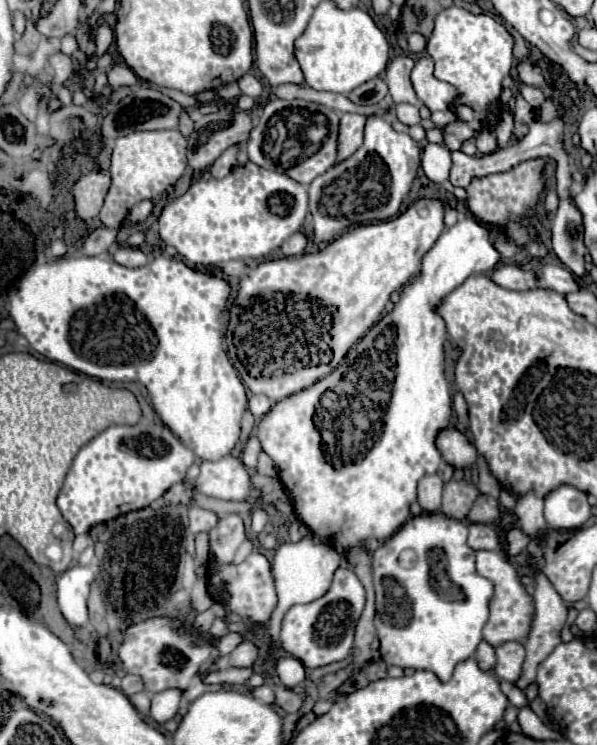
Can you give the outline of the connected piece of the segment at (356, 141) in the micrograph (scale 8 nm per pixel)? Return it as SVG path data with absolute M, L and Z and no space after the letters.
M342 114L340 116L338 160L336 160L336 164L350 158L362 146L364 122L366 122L366 116L360 116L360 114Z

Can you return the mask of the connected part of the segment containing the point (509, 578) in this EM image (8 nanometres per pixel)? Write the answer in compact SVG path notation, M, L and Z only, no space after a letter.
M478 550L476 552L476 570L478 570L480 576L494 582L494 596L490 600L490 618L488 618L488 622L484 626L484 640L490 646L498 646L498 644L508 642L508 640L524 642L528 632L530 632L534 602L526 594L524 586L520 584L514 566L494 550Z

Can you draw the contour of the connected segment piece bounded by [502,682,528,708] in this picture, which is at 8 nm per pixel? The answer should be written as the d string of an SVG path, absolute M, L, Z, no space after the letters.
M514 682L504 684L504 686L502 686L502 692L508 696L508 700L510 700L516 708L522 708L522 706L526 706L526 704L528 704L528 700L526 700L524 692L522 692Z

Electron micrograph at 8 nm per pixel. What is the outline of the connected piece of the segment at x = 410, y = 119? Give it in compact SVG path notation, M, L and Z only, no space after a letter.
M398 104L394 108L398 120L402 124L418 124L420 122L420 116L418 116L418 106L416 104Z

